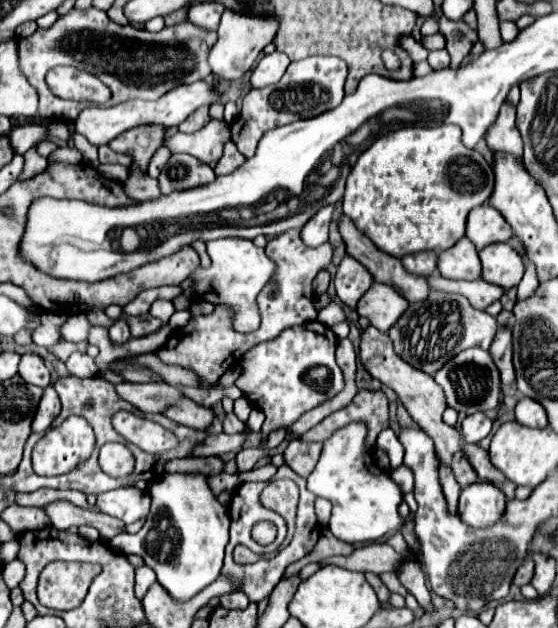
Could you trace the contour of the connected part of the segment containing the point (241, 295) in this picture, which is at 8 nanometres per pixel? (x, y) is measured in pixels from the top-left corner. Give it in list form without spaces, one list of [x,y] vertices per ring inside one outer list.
[[[223,238],[223,240],[211,240],[207,244],[209,256],[211,256],[211,266],[195,270],[191,274],[193,280],[197,280],[197,286],[193,292],[201,296],[203,300],[209,300],[213,304],[227,304],[235,310],[235,330],[239,332],[251,332],[259,328],[259,312],[255,308],[255,298],[261,292],[263,284],[273,274],[275,264],[267,258],[263,248],[257,248],[251,240],[245,238]]]

